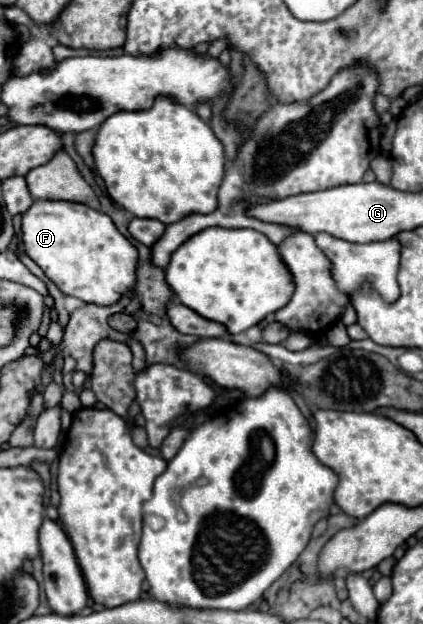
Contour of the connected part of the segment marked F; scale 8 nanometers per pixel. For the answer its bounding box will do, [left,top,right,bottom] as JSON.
[21,199,137,305]

